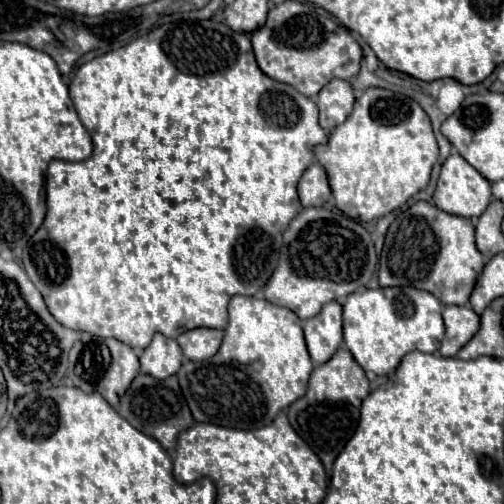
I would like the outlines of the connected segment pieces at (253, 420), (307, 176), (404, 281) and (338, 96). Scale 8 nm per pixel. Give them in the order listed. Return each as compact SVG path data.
M236 295L230 299L228 313L230 323L224 333L220 351L212 359L202 363L184 359L178 371L178 381L196 421L232 429L258 429L270 425L278 411L290 407L298 397L302 397L302 393L306 393L308 377L314 365L304 343L302 323L294 311L274 305L268 299Z
M312 163L298 183L298 195L304 207L322 207L330 195L330 183L324 167L320 163Z
M418 201L400 213L386 235L380 255L380 287L416 287L436 295L444 305L468 305L470 289L482 273L484 257L474 243L470 219L440 211L430 201Z
M332 79L318 93L318 109L320 109L320 127L330 131L346 121L354 107L354 91L348 81Z

